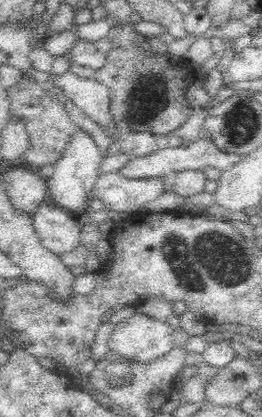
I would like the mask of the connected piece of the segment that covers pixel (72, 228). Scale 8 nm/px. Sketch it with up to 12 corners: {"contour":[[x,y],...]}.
{"contour":[[48,201],[33,214],[42,247],[80,243],[80,219]]}

